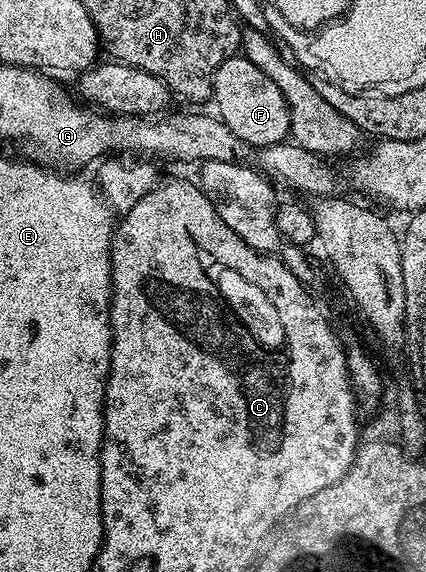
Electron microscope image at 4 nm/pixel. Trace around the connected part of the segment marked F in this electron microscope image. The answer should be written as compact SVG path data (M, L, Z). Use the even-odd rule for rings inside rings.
M238 54L227 58L219 70L215 70L213 75L213 99L212 107L215 106L216 115L243 142L247 142L255 150L260 150L280 144L289 136L291 126L291 114L283 94L279 94L279 86L255 66L243 54Z

